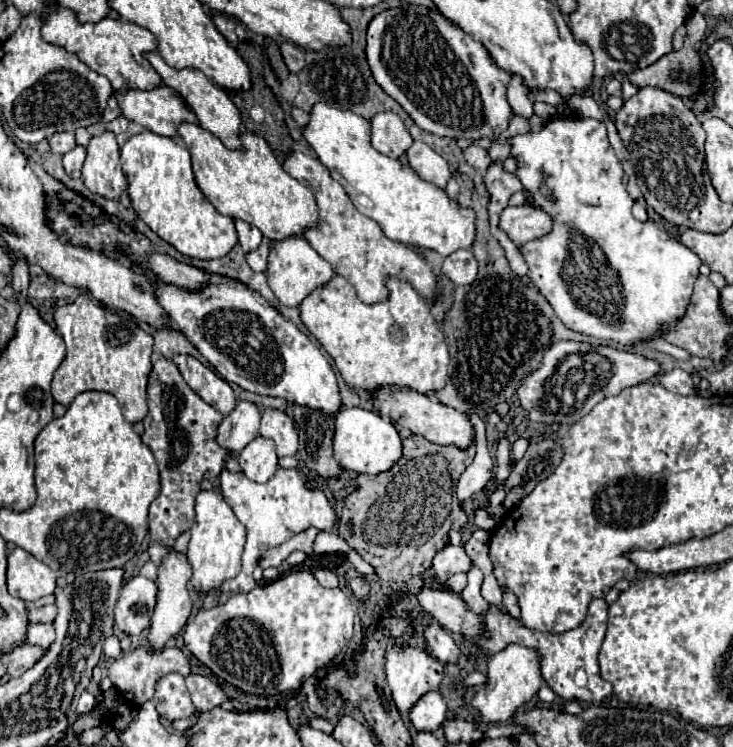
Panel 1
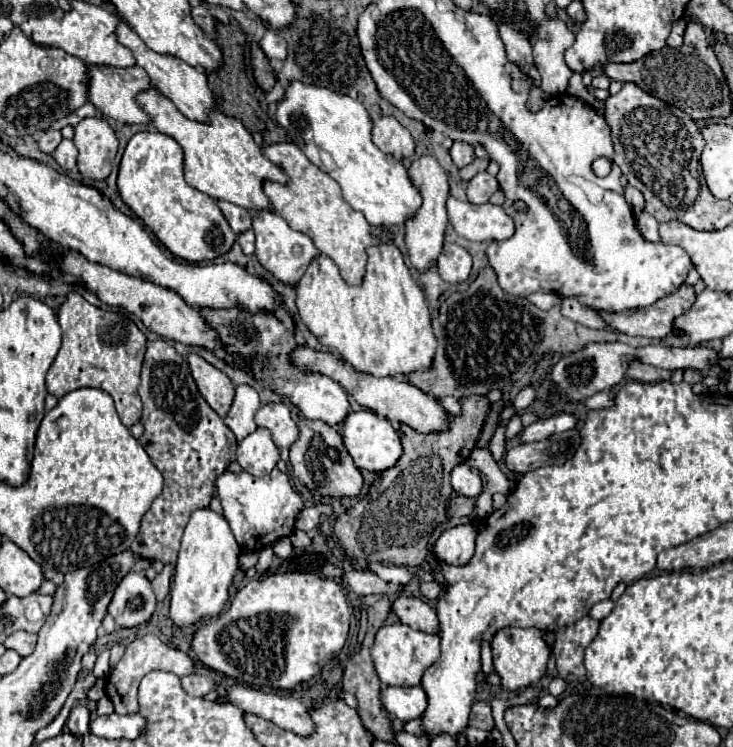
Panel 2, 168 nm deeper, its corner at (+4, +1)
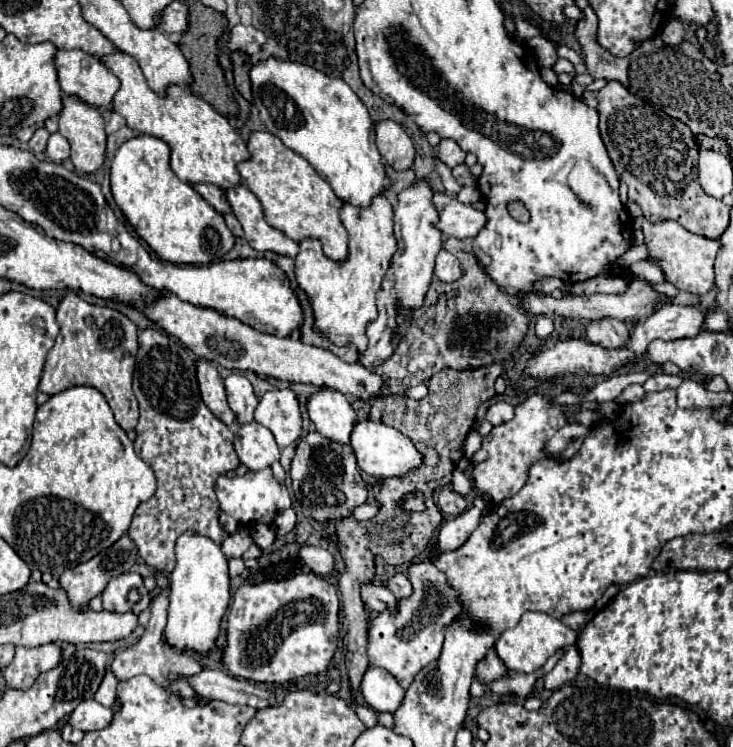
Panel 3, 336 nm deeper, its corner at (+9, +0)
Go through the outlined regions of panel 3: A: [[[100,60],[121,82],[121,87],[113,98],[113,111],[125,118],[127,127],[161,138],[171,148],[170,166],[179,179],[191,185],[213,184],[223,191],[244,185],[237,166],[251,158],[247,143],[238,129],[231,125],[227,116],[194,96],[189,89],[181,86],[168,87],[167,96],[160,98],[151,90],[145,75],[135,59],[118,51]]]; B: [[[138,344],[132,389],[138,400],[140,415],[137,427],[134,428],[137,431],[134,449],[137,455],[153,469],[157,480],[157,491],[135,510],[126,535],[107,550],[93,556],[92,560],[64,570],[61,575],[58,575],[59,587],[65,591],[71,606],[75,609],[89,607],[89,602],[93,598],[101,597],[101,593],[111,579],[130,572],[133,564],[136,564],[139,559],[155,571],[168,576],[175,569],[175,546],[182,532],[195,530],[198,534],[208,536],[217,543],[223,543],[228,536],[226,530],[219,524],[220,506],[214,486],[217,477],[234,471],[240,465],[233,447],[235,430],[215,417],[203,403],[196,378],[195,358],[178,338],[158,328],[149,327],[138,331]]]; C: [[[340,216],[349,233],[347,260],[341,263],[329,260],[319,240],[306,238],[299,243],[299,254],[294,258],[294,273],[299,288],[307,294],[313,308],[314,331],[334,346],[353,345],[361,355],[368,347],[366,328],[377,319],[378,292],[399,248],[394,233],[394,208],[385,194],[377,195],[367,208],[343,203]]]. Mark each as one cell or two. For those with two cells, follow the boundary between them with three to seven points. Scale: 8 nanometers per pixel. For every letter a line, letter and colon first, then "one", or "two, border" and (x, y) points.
A: one
B: two, border (125, 535), (135, 544), (139, 558)
C: one

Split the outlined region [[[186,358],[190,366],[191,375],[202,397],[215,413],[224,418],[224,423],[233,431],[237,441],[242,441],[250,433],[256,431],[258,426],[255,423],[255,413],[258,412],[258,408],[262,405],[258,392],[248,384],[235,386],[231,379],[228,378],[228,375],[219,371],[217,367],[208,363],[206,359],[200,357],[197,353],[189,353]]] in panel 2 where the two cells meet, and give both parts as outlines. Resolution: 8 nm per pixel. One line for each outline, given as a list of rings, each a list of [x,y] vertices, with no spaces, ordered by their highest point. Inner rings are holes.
[[[189,353],[186,358],[191,375],[202,397],[215,413],[225,418],[234,401],[235,385],[228,378],[228,375],[219,371],[217,367],[208,363],[197,353]]]
[[[251,385],[235,386],[234,401],[224,418],[224,423],[233,431],[238,442],[258,429],[255,413],[261,405],[258,392]]]

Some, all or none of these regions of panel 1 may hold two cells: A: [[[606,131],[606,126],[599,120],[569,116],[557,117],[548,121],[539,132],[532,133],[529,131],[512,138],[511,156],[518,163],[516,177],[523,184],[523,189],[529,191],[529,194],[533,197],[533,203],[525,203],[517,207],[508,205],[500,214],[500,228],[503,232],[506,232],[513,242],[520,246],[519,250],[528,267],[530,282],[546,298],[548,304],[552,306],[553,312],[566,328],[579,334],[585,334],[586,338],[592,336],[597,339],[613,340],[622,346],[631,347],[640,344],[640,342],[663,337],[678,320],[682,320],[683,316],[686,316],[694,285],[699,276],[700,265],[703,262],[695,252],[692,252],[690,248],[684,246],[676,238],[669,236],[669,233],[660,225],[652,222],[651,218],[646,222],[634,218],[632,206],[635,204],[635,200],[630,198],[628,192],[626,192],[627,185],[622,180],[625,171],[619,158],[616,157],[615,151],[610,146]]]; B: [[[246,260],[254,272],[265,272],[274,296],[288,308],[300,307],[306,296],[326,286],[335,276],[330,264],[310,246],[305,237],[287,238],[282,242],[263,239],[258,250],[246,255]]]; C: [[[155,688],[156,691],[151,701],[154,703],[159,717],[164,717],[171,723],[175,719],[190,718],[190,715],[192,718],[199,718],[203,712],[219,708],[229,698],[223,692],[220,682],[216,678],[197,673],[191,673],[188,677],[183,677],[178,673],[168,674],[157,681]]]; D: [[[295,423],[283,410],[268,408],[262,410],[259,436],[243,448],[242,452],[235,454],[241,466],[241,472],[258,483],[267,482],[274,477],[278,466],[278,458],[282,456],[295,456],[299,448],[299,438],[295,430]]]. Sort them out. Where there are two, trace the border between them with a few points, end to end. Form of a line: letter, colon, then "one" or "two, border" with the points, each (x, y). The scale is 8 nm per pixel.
A: two, border (532, 203), (552, 216), (552, 227), (547, 234), (526, 241), (520, 246)
B: two, border (269, 241), (269, 254), (265, 273)
C: two, border (185, 677), (185, 686), (189, 691), (194, 707), (192, 714)
D: two, border (259, 435), (273, 441), (277, 459)

